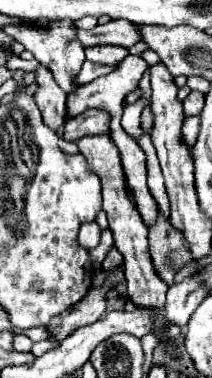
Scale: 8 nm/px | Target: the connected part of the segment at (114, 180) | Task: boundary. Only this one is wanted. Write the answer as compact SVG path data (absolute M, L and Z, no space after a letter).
M93 135L77 141L79 151L87 159L89 167L97 171L101 183L103 183L103 209L109 219L109 227L115 239L117 251L125 259L125 279L127 279L127 293L129 301L135 307L147 307L147 309L163 309L165 307L165 295L169 285L157 275L151 255L149 255L149 241L147 241L147 227L141 223L141 215L137 207L129 201L129 195L125 195L125 175L119 159L119 151L115 143L109 139L109 135Z

